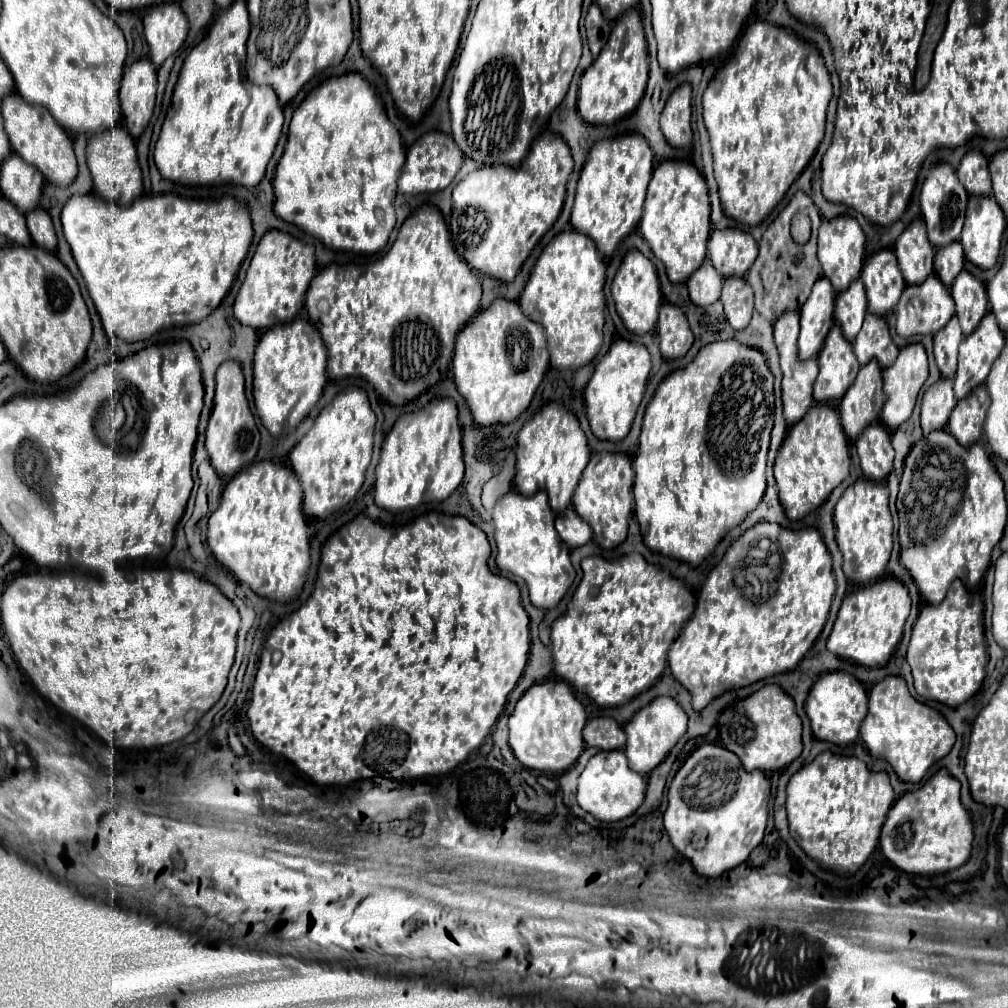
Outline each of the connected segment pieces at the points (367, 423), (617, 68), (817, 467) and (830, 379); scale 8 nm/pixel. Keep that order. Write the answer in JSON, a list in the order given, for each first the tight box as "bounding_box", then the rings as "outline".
[{"bounding_box":[290,388,376,518],"outline":[[[352,388],[338,394],[318,414],[310,432],[296,444],[290,454],[292,468],[304,488],[304,512],[316,518],[328,518],[338,508],[346,506],[360,486],[372,458],[376,416],[362,388]]]},{"bounding_box":[578,10,648,124],"outline":[[[628,10],[612,28],[612,34],[600,56],[588,66],[580,80],[578,114],[588,124],[612,124],[630,116],[644,96],[648,80],[648,50],[644,26],[638,10]]]},{"bounding_box":[774,404,850,520],"outline":[[[816,404],[808,414],[790,428],[774,464],[774,478],[778,484],[778,498],[790,520],[804,518],[822,506],[830,492],[848,476],[850,456],[844,430],[840,428],[838,412],[828,404]]]},{"bounding_box":[814,324,860,402],"outline":[[[838,324],[828,332],[826,342],[818,354],[820,374],[814,382],[814,400],[816,402],[838,402],[844,392],[850,388],[860,362],[852,352],[852,344],[844,338]]]}]

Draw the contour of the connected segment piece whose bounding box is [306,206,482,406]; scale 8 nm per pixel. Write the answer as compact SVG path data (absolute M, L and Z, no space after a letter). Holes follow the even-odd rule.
M422 206L404 220L398 238L386 256L370 264L362 276L356 266L330 264L322 268L308 288L306 308L312 324L322 334L328 352L328 378L364 378L386 402L402 406L424 394L448 370L456 334L478 314L480 296L480 276L456 254L440 210ZM320 302L326 302L330 310L322 312Z

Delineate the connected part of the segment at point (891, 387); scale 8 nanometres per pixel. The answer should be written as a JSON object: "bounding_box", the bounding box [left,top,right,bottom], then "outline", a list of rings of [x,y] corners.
{"bounding_box":[880,344,928,430],"outline":[[[910,344],[906,348],[902,348],[898,358],[896,358],[896,362],[882,370],[882,378],[884,378],[886,402],[884,402],[880,418],[882,418],[884,426],[894,430],[894,428],[898,428],[902,422],[906,422],[912,416],[918,392],[920,392],[920,388],[924,386],[924,382],[928,378],[928,356],[926,356],[924,346],[922,344]]]}

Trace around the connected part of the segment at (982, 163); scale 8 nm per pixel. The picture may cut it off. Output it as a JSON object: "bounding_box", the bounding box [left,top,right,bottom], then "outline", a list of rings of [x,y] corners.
{"bounding_box":[956,150,992,196],"outline":[[[980,150],[968,152],[962,158],[956,174],[958,174],[958,178],[964,184],[968,194],[990,196],[992,186],[990,186],[990,180],[988,180],[988,160],[984,158],[984,154]]]}

